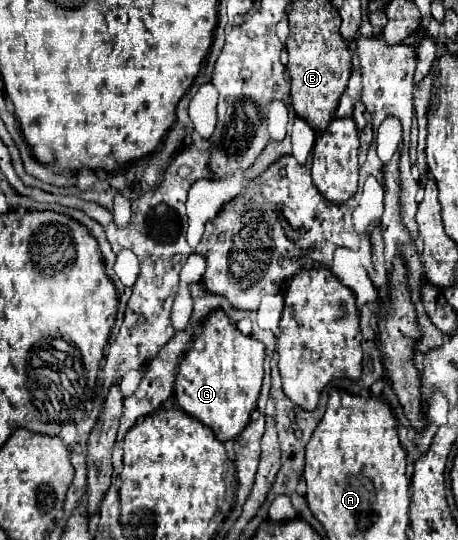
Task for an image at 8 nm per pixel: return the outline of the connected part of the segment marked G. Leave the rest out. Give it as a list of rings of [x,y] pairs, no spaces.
[[[219,308],[211,312],[201,326],[201,334],[193,338],[191,348],[179,364],[175,378],[175,398],[181,410],[209,426],[217,440],[225,442],[243,432],[251,412],[257,408],[257,396],[263,382],[265,346],[235,328],[235,324]]]

